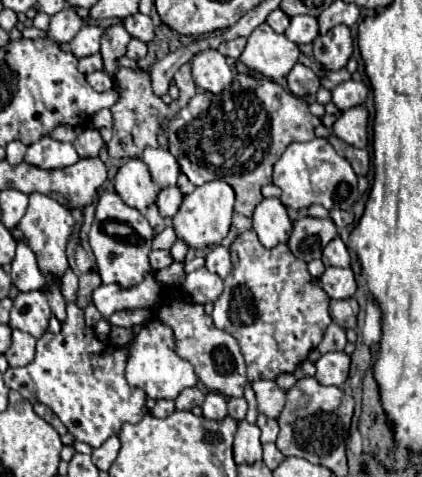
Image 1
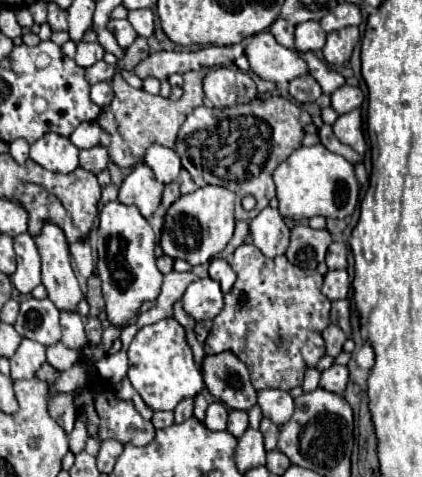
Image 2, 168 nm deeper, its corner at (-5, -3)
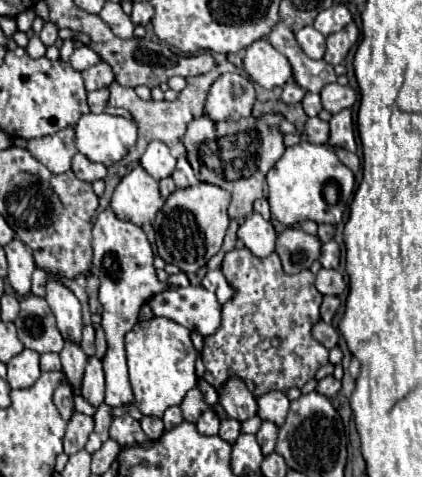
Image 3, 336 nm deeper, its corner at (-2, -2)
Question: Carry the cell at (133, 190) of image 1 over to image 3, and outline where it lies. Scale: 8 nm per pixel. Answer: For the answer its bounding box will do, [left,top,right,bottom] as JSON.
[112,166,164,226]

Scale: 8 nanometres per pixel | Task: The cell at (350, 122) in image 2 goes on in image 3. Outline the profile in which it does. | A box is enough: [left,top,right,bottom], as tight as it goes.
[330,108,356,152]

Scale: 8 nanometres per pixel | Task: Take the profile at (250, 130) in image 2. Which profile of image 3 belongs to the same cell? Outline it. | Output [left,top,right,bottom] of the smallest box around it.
[182,114,286,220]

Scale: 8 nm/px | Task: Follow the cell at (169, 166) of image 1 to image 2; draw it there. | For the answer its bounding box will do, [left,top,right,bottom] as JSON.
[145,145,181,183]

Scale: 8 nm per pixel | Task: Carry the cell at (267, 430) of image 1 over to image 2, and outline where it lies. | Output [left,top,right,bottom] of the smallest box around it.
[259,419,279,451]

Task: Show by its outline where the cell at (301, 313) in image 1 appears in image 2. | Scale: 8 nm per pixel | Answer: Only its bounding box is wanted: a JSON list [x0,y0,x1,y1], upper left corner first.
[203,245,331,391]

